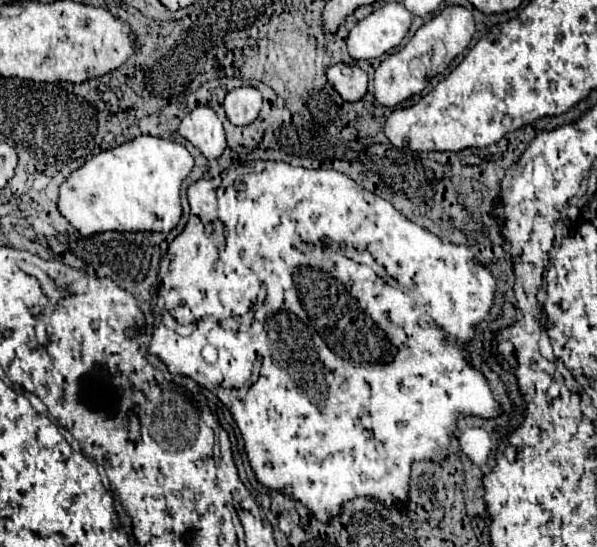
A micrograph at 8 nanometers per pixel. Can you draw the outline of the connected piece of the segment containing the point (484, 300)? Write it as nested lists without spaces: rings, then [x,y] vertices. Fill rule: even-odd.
[[[256,160],[228,168],[226,172],[222,172],[220,178],[198,180],[188,186],[188,202],[192,208],[190,218],[182,234],[178,234],[168,246],[168,254],[160,260],[158,274],[158,294],[164,298],[164,308],[178,324],[178,328],[168,328],[164,326],[162,318],[156,318],[148,352],[158,356],[166,364],[170,374],[182,374],[196,380],[202,388],[214,392],[218,400],[228,406],[234,422],[240,428],[244,450],[260,484],[278,490],[288,498],[300,500],[320,522],[328,522],[328,518],[340,514],[344,502],[358,496],[380,502],[384,506],[408,502],[412,460],[446,460],[448,444],[460,416],[478,416],[488,420],[502,414],[500,402],[492,396],[490,382],[484,378],[482,372],[474,370],[466,362],[462,352],[464,342],[470,342],[474,338],[474,326],[480,324],[494,306],[496,292],[496,276],[480,262],[472,262],[474,254],[470,246],[440,240],[440,236],[428,232],[420,224],[410,222],[388,200],[372,194],[370,190],[364,190],[346,174],[320,168],[294,168],[280,160]],[[210,210],[214,212],[214,218],[220,220],[222,232],[220,228],[216,230],[216,234],[208,232],[212,224]],[[368,260],[376,260],[378,266],[368,264]],[[206,344],[216,346],[216,364],[204,362],[200,352]]]

